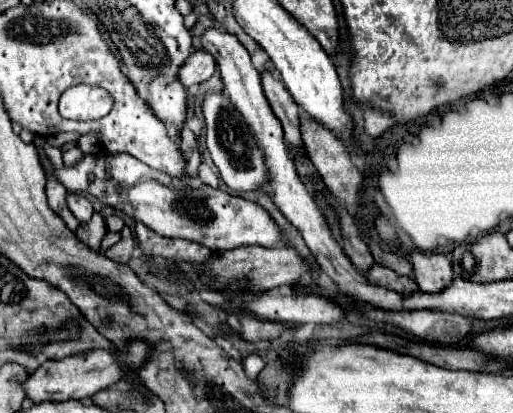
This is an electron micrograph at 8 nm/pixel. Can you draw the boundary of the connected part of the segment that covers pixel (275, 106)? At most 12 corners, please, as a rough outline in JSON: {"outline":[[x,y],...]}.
{"outline":[[261,71],[269,107],[283,125],[285,143],[299,141],[299,105],[283,81]]}

